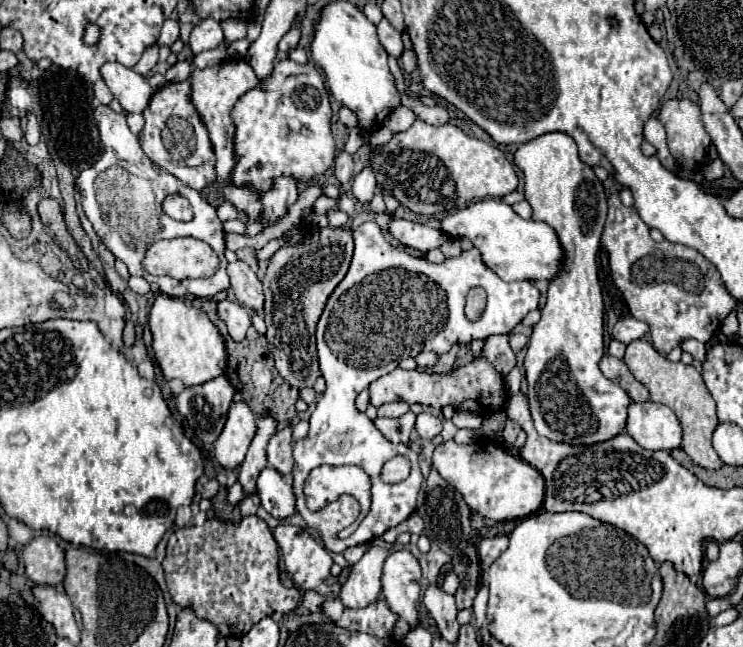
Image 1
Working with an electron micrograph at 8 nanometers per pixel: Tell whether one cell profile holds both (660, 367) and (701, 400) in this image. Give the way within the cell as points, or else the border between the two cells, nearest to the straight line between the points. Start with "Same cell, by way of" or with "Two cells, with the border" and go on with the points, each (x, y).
Same cell, by way of (677, 390)

